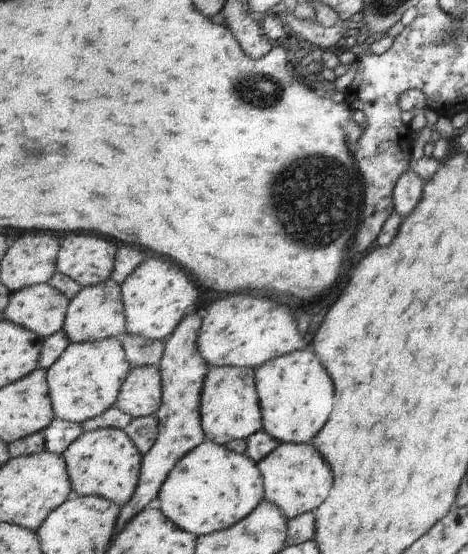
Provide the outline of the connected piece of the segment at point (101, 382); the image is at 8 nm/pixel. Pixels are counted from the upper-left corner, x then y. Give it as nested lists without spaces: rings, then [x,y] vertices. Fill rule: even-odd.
[[[120,338],[72,343],[59,361],[48,369],[48,383],[56,417],[82,424],[103,415],[115,406],[132,368]]]

